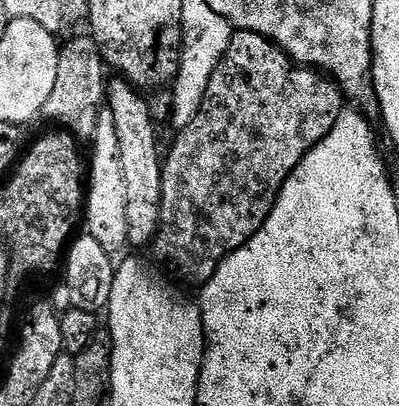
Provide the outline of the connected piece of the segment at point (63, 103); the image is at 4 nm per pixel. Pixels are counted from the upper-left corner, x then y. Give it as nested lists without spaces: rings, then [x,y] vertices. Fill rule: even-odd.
[[[92,36],[77,37],[65,44],[58,50],[60,55],[59,65],[56,67],[55,86],[51,91],[51,96],[47,99],[42,109],[42,116],[52,117],[52,119],[62,125],[74,136],[84,139],[94,138],[99,119],[99,105],[106,100],[107,72],[104,64],[104,57],[97,41]]]

